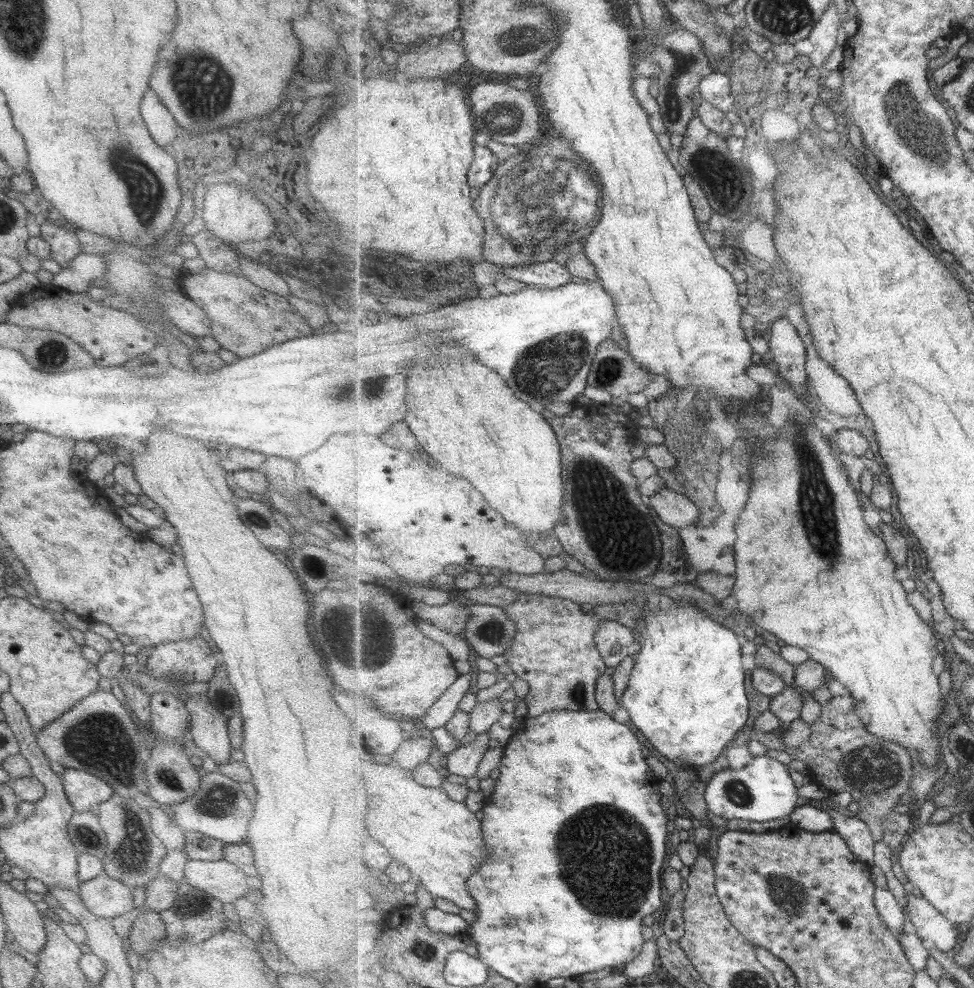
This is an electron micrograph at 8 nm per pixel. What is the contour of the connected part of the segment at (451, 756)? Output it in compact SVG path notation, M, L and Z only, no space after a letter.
M484 732L468 745L456 748L455 752L450 752L443 761L443 765L449 774L456 774L467 778L477 776L477 768L481 760L485 758L485 752L491 748L494 742L489 739L489 734Z

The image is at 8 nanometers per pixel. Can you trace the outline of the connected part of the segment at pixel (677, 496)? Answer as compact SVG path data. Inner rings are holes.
M665 487L648 500L649 505L665 524L679 529L684 526L699 525L698 518L701 510L687 494Z

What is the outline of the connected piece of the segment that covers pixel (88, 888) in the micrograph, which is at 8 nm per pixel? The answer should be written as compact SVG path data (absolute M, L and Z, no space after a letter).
M99 874L78 886L78 897L95 916L111 920L133 909L132 890L120 880Z

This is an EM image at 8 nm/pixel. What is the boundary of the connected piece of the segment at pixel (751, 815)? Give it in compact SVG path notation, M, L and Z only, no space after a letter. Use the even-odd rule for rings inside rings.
M759 755L743 768L726 768L714 775L708 783L704 796L709 808L709 815L717 815L730 821L733 819L767 822L787 818L799 807L799 787L791 778L789 766L767 755Z

